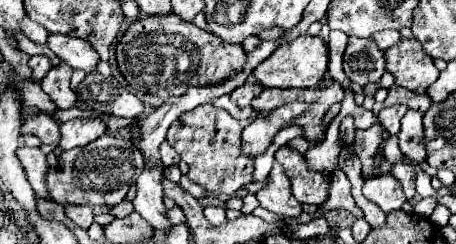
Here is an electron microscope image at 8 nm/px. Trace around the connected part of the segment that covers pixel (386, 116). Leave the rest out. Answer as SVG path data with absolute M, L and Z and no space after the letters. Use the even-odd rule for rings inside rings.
M408 105L384 107L384 109L378 113L378 119L382 121L382 125L386 127L386 131L388 131L390 135L398 135L398 131L400 131L400 119L404 117L404 113L406 113L408 109L410 109Z

